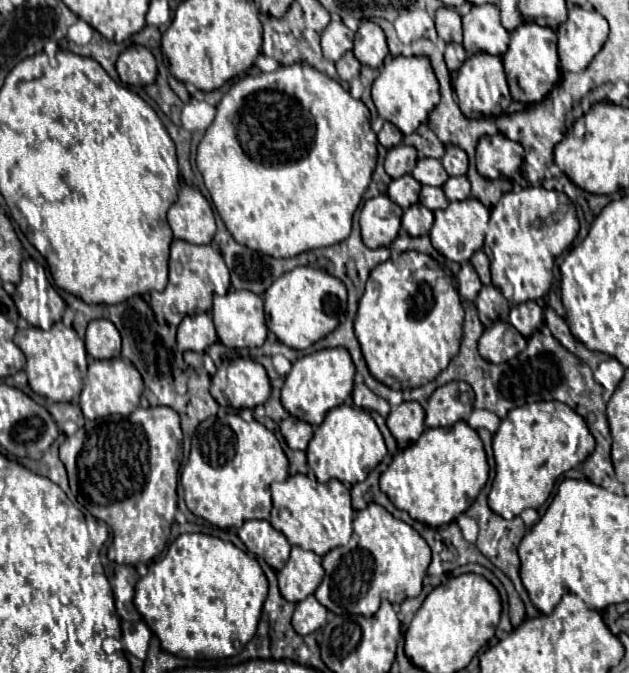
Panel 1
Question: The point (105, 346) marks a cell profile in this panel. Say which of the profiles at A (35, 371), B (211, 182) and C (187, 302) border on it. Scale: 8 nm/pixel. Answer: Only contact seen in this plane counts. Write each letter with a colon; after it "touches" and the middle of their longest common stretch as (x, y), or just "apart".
A: touches (86, 348)
B: apart
C: apart

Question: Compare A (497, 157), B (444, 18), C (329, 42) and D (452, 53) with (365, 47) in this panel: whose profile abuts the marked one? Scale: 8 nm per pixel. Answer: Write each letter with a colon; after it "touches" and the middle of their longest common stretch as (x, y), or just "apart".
A: apart
B: apart
C: touches (353, 41)
D: apart

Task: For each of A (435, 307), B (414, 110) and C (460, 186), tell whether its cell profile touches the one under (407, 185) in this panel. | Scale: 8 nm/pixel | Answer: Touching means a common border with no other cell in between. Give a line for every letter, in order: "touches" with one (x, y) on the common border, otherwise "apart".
A: apart
B: apart
C: apart

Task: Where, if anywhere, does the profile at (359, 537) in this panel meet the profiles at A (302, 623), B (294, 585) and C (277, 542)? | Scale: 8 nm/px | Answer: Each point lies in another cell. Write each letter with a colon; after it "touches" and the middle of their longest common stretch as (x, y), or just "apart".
A: touches (322, 603)
B: touches (322, 577)
C: apart

